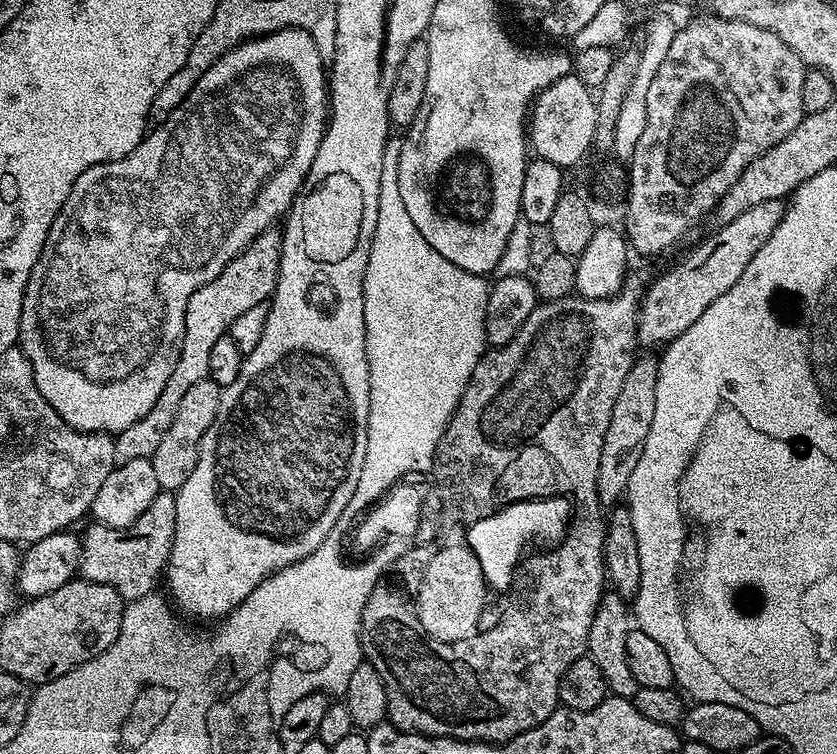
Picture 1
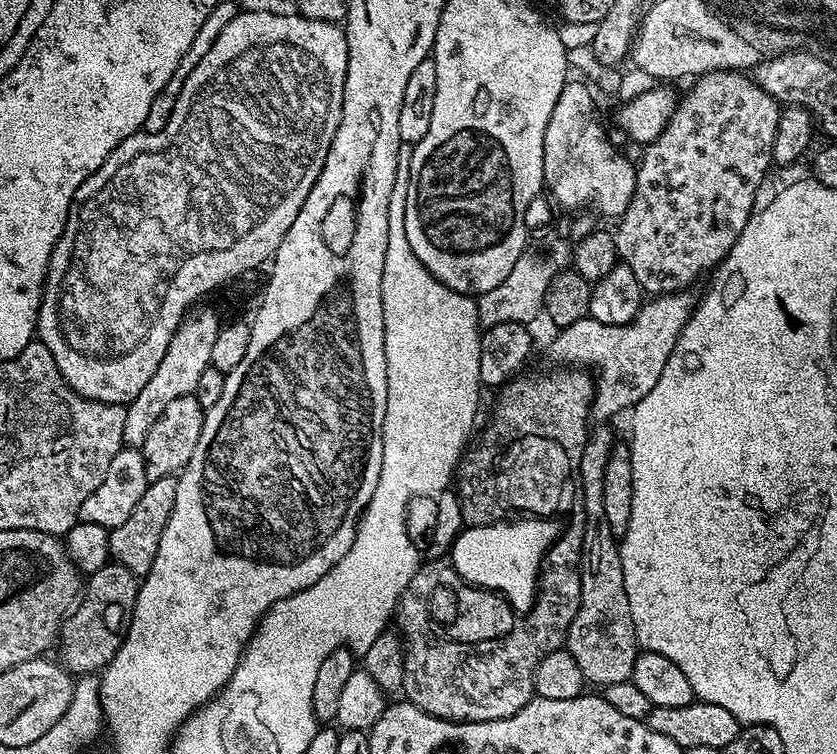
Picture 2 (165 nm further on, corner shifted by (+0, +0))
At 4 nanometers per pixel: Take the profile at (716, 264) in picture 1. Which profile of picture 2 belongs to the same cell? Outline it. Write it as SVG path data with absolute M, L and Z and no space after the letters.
M691 291L666 292L662 296L652 296L641 304L640 312L629 324L610 326L606 322L598 322L585 318L570 326L559 329L552 344L560 355L559 363L564 366L575 366L581 370L594 371L596 394L592 398L592 416L597 421L608 422L611 416L619 412L627 413L635 408L650 390L662 378L662 370L666 370L666 362L692 316L692 310L698 300Z

